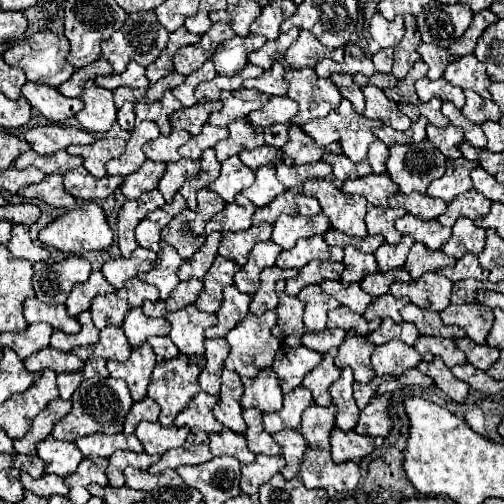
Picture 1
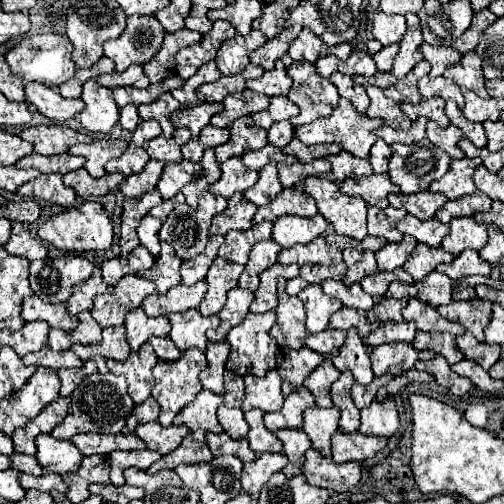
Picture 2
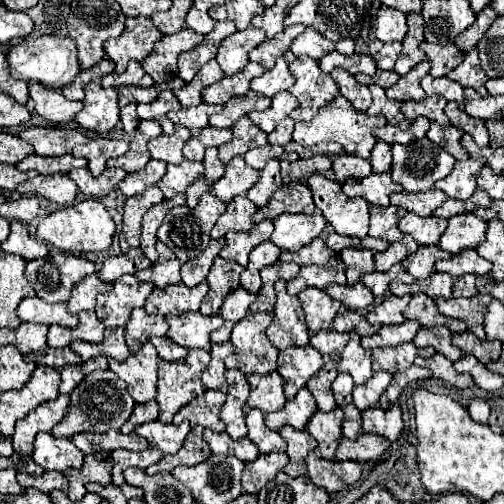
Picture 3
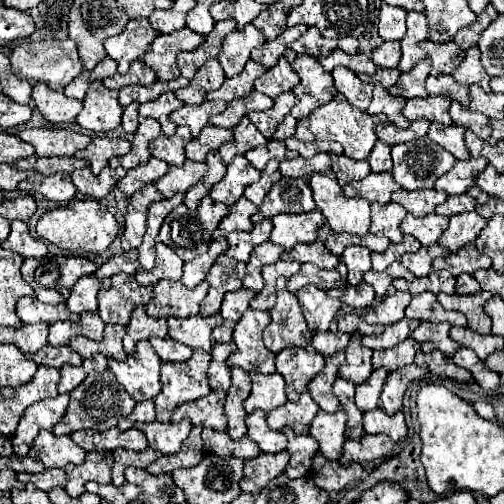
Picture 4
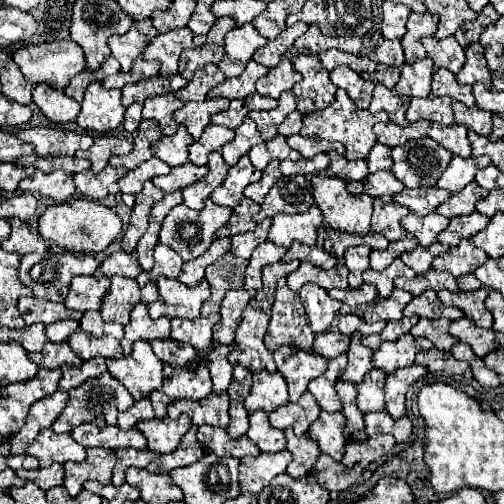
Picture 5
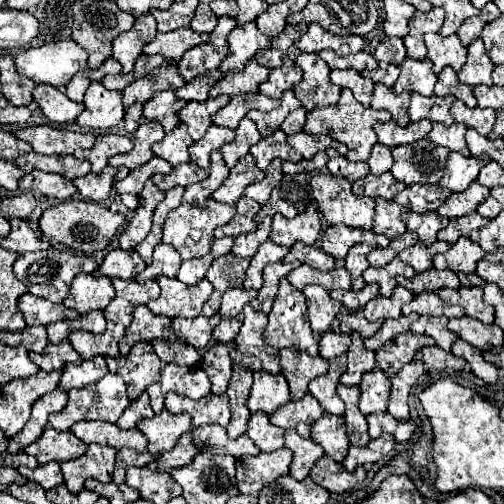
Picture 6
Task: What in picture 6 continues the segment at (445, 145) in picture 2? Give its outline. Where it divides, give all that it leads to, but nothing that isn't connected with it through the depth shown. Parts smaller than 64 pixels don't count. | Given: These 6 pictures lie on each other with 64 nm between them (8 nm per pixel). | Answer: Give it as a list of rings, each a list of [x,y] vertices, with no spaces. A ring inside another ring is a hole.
[[[434,122],[434,124],[432,124],[432,130],[430,130],[430,134],[428,134],[428,138],[430,138],[434,144],[438,144],[438,146],[446,146],[446,148],[452,150],[452,152],[460,152],[462,156],[470,156],[468,148],[466,148],[464,132],[466,132],[466,126],[464,126],[464,124],[454,122],[452,126],[444,126],[444,124]]]

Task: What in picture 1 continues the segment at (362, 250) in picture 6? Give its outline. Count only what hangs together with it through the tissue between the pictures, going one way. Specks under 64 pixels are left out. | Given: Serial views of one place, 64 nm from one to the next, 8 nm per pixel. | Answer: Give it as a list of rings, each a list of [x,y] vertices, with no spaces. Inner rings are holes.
[[[346,246],[344,252],[346,252],[346,256],[344,256],[346,270],[340,276],[340,282],[344,286],[348,286],[352,282],[360,282],[364,276],[378,272],[378,264],[374,260],[374,254],[364,254],[352,246]]]

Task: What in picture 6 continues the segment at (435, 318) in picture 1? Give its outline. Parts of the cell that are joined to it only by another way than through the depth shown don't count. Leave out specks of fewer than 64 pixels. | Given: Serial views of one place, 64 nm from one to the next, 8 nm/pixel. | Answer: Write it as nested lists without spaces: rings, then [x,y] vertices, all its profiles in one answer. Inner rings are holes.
[[[422,292],[422,294],[416,294],[412,302],[404,304],[402,308],[402,314],[410,314],[410,312],[416,312],[416,314],[428,314],[428,316],[448,316],[448,318],[458,318],[458,316],[464,316],[464,308],[460,306],[448,306],[444,304],[444,300],[440,300],[440,296],[436,292]]]

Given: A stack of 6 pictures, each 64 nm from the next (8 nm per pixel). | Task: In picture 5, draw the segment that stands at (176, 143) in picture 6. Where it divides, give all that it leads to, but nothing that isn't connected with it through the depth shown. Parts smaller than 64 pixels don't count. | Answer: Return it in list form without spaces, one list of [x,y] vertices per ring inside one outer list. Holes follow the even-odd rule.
[[[180,126],[176,130],[176,134],[162,136],[162,140],[152,144],[152,152],[154,152],[154,156],[164,160],[166,164],[180,166],[180,164],[188,162],[188,146],[192,142],[194,142],[192,136],[186,132],[184,126]]]

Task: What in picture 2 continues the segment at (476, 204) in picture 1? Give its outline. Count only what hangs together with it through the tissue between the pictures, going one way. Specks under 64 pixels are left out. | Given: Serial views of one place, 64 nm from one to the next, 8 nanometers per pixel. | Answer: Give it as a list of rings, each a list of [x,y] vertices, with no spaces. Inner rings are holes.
[[[476,190],[472,196],[464,196],[452,202],[446,202],[440,212],[436,212],[436,218],[444,224],[448,224],[456,216],[472,216],[480,212],[488,212],[491,208],[492,200],[481,191]]]

